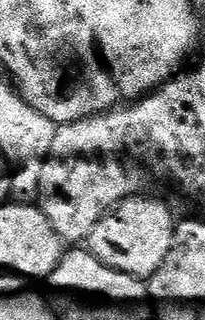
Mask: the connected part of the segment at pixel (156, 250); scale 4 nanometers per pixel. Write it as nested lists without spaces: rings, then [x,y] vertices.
[[[158,195],[127,197],[125,201],[115,205],[104,219],[100,219],[96,227],[92,227],[88,248],[106,265],[148,279],[154,274],[156,267],[164,263],[168,251],[172,251],[175,224],[176,216]]]

